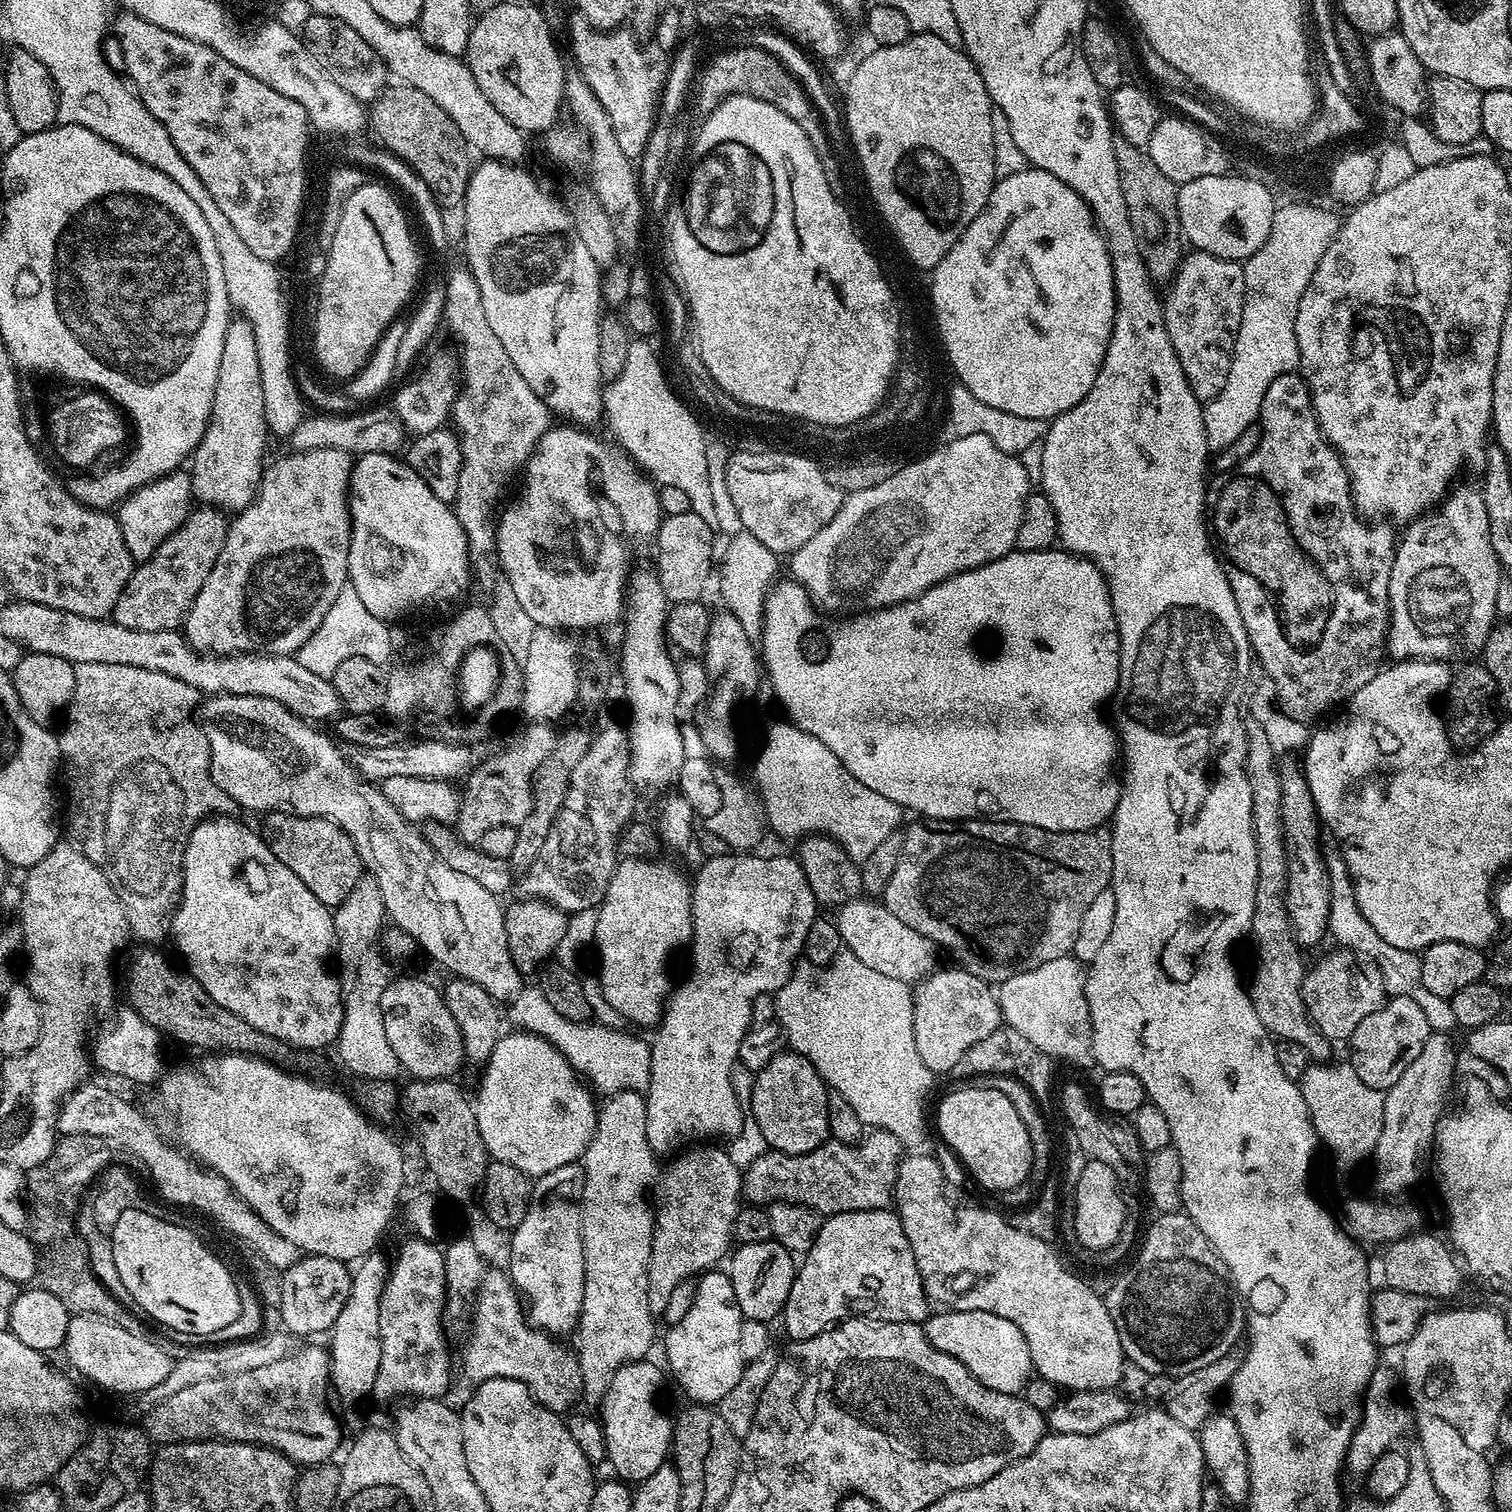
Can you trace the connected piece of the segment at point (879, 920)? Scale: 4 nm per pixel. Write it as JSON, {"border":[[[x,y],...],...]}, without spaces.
{"border":[[[861,898],[841,904],[834,923],[843,947],[852,952],[858,962],[870,966],[870,970],[878,970],[878,974],[886,974],[886,978],[898,978],[911,985],[923,980],[937,967],[937,945],[930,938],[918,934],[918,930],[910,930],[906,922],[890,914],[890,910],[875,899]]]}

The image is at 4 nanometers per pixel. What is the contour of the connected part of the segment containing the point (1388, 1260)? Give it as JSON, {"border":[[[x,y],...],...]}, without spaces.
{"border":[[[1413,1232],[1387,1245],[1382,1260],[1383,1283],[1403,1293],[1427,1296],[1430,1300],[1456,1295],[1462,1286],[1462,1270],[1451,1247],[1441,1240],[1432,1234]]]}

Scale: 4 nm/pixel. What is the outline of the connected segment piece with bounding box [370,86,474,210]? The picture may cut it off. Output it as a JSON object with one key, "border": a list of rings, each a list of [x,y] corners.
{"border":[[[407,86],[392,87],[385,87],[380,97],[371,101],[370,128],[376,131],[385,149],[408,164],[414,174],[426,182],[442,209],[459,209],[466,198],[468,179],[474,167],[474,156],[462,138],[462,130],[454,126],[454,118],[450,118],[430,94]]]}

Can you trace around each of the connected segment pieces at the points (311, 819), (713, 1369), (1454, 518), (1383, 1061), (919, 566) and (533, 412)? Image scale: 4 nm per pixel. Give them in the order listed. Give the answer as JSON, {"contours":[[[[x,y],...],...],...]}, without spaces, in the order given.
{"contours":[[[[283,810],[269,812],[263,817],[263,835],[266,837],[270,850],[289,870],[294,870],[302,883],[330,910],[345,900],[354,890],[354,886],[362,878],[360,855],[354,842],[333,822],[317,816],[294,816]]],[[[705,1271],[699,1277],[690,1314],[686,1314],[682,1322],[671,1325],[667,1331],[664,1356],[681,1390],[689,1396],[689,1401],[719,1405],[720,1400],[726,1398],[734,1386],[738,1386],[738,1378],[742,1378],[746,1363],[742,1358],[742,1346],[738,1346],[738,1333],[742,1331],[740,1307],[738,1298],[732,1296],[732,1279],[727,1271]]],[[[1453,487],[1432,511],[1411,521],[1407,525],[1408,533],[1399,537],[1388,591],[1386,652],[1393,661],[1471,661],[1483,653],[1486,638],[1497,623],[1495,598],[1502,569],[1491,545],[1486,502],[1479,487],[1460,487]]],[[[1393,996],[1385,999],[1384,1005],[1374,1014],[1366,1014],[1362,1022],[1350,1037],[1352,1057],[1350,1063],[1358,1074],[1358,1078],[1367,1086],[1386,1090],[1406,1074],[1406,1066],[1422,1054],[1422,1046],[1426,1046],[1430,1029],[1426,1022],[1426,1014],[1418,1006],[1418,1002],[1405,996]]],[[[970,434],[969,436],[956,436],[949,444],[944,444],[941,448],[936,448],[932,453],[921,455],[920,460],[905,463],[905,468],[897,467],[892,476],[886,478],[886,482],[878,482],[878,486],[870,486],[870,490],[858,490],[845,495],[844,505],[802,546],[797,552],[791,553],[792,572],[791,579],[808,591],[812,598],[813,605],[825,608],[828,612],[844,612],[840,614],[859,614],[877,608],[889,608],[895,604],[901,604],[907,600],[914,600],[921,596],[926,590],[930,590],[938,582],[950,578],[959,572],[965,572],[971,568],[977,568],[983,564],[994,562],[1002,558],[1007,552],[1016,548],[1018,538],[1018,526],[1022,522],[1022,510],[1030,495],[1028,489],[1028,472],[1024,469],[1023,459],[1017,458],[1011,452],[998,450],[986,434]]],[[[460,266],[453,272],[447,273],[443,323],[446,328],[448,324],[457,346],[460,347],[458,359],[462,377],[460,390],[456,394],[456,401],[452,404],[450,417],[454,431],[460,438],[460,453],[464,459],[458,482],[458,494],[454,501],[454,511],[468,539],[468,562],[471,575],[474,577],[475,583],[477,580],[482,587],[488,590],[493,587],[498,577],[496,558],[498,508],[496,510],[496,503],[499,502],[500,495],[507,490],[508,483],[515,476],[517,479],[523,473],[524,465],[532,457],[532,451],[536,449],[536,443],[547,437],[554,416],[544,405],[542,398],[538,398],[538,394],[534,394],[534,390],[530,390],[526,378],[522,378],[522,374],[518,374],[514,362],[510,362],[510,354],[506,354],[502,342],[498,342],[498,334],[494,334],[494,330],[490,330],[486,310],[482,310],[482,294],[478,290],[478,282],[467,266]]]]}

